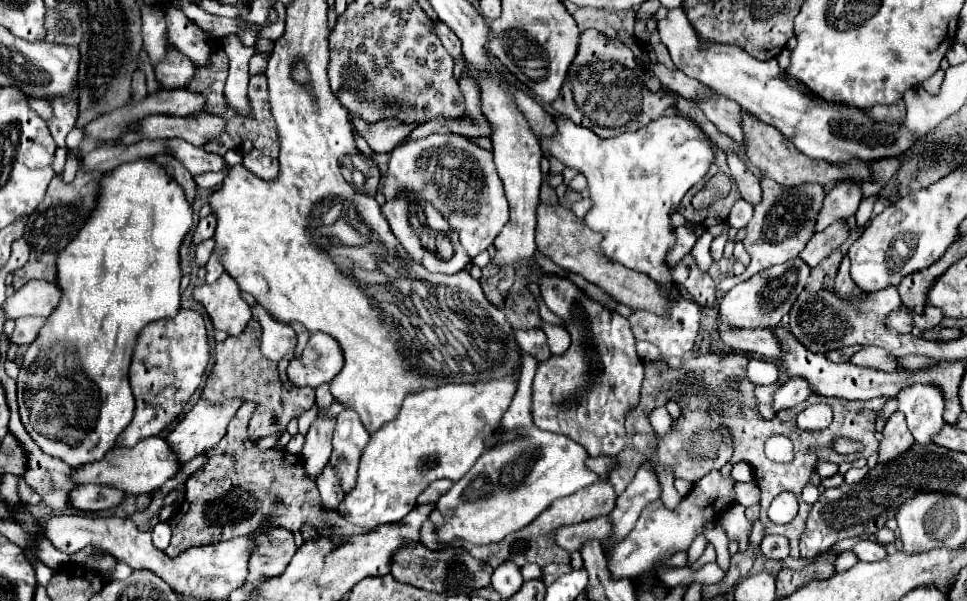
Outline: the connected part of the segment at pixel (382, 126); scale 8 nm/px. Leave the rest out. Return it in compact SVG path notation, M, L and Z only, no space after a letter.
M360 115L352 117L354 131L366 139L372 151L376 153L390 153L416 125L404 125L396 119L382 119L376 123L362 121Z

